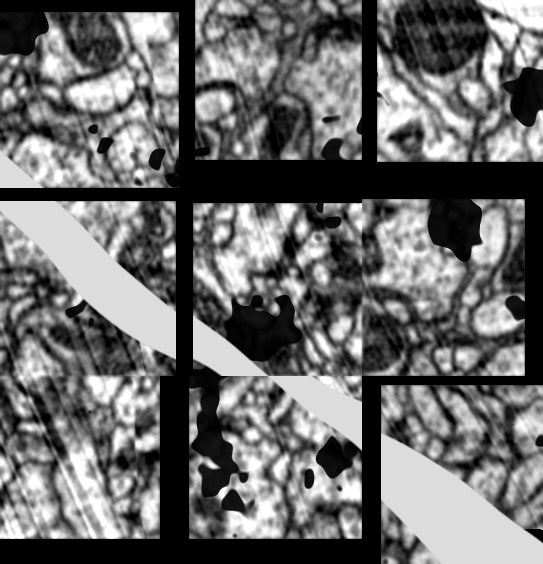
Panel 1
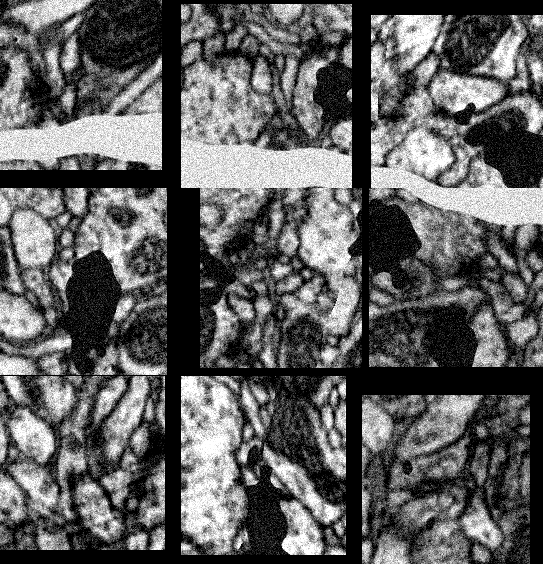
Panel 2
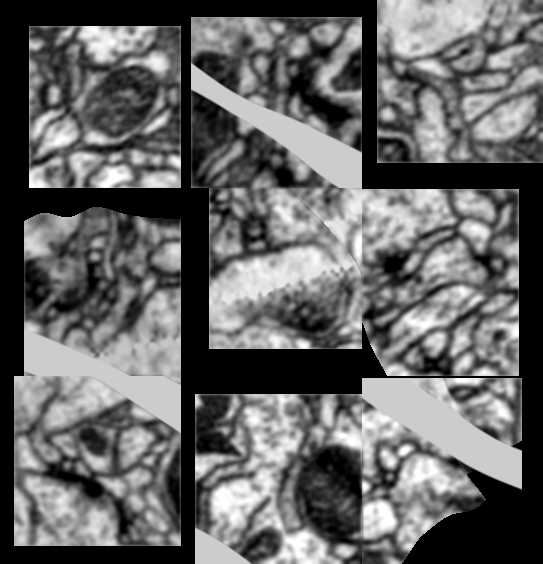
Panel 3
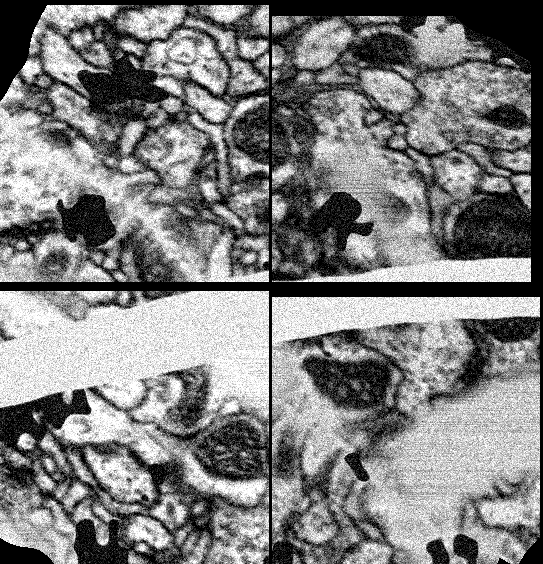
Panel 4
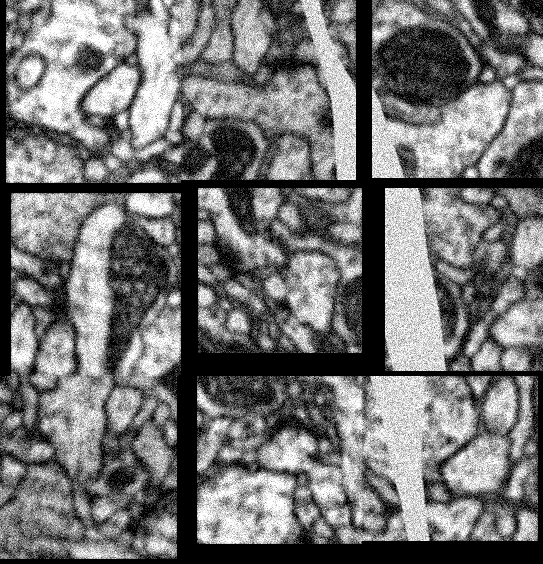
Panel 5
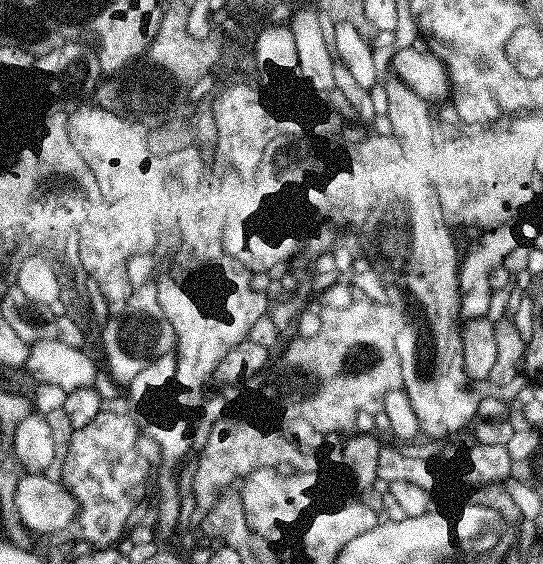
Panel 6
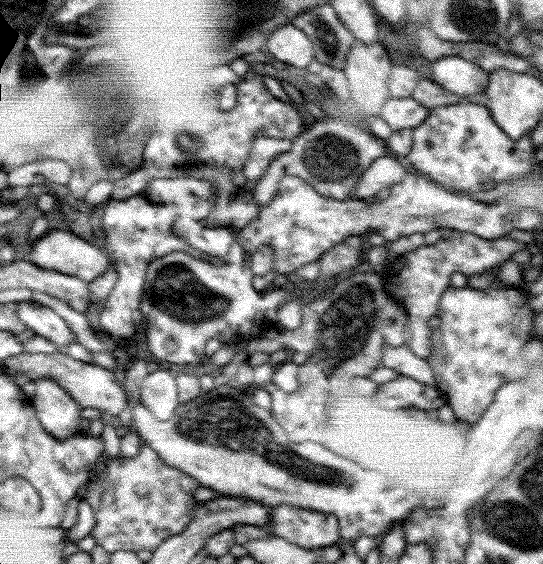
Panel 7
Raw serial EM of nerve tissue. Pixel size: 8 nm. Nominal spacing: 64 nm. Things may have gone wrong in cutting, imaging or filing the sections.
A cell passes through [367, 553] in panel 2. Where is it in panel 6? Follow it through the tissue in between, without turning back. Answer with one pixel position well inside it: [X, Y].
[412, 499]

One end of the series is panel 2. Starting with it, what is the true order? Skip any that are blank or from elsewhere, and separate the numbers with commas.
2, 1, 4, 3, 5, 7, 6

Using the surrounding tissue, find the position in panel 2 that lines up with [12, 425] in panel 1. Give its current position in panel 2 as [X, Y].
[467, 478]

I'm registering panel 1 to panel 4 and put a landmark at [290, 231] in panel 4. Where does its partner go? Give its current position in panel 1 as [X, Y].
[330, 269]

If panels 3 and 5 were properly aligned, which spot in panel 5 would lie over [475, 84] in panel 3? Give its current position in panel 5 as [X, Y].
[199, 38]

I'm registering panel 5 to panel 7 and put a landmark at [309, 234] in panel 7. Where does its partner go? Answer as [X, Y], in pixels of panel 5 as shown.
[295, 295]

